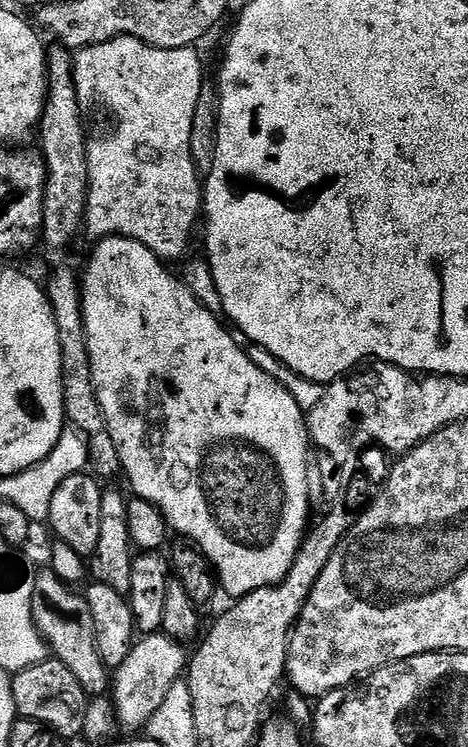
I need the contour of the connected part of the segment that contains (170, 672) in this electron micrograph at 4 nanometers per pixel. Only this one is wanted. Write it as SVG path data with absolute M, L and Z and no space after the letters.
M154 633L137 641L129 649L128 656L119 665L112 676L110 697L114 702L114 718L126 730L143 731L166 700L173 685L183 675L188 664L188 656L183 648L169 636Z

